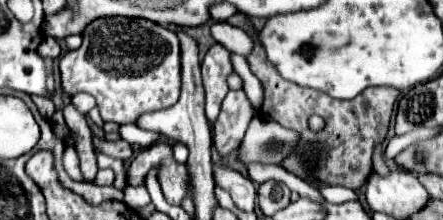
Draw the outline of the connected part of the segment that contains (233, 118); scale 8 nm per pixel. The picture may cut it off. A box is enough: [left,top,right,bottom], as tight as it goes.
[215,91,253,155]

